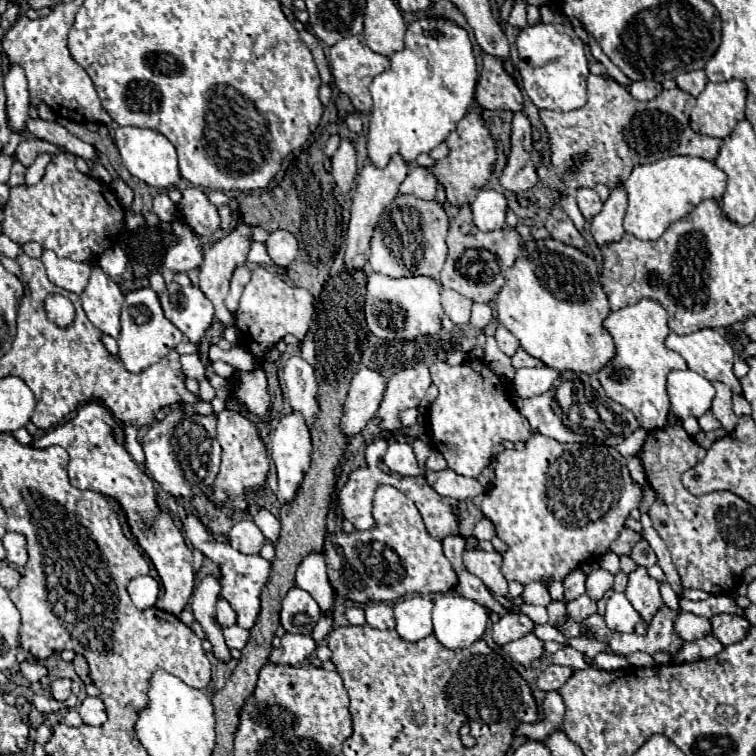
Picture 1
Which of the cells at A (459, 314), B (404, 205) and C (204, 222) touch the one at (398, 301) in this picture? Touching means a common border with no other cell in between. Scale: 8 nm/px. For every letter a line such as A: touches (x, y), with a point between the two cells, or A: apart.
A: touches (440, 302)
B: touches (403, 276)
C: apart

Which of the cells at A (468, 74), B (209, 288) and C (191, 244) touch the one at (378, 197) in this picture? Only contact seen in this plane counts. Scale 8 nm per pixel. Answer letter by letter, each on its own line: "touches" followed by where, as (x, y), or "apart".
A: touches (389, 161)
B: apart
C: apart

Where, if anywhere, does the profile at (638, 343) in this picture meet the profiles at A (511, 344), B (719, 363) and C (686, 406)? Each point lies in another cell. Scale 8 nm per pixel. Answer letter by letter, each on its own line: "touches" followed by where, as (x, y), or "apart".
A: apart
B: touches (675, 351)
C: touches (666, 388)

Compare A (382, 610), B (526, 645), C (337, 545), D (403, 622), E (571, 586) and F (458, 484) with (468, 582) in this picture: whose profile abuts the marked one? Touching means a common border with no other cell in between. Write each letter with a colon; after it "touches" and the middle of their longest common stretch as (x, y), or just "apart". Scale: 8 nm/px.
A: apart
B: apart
C: touches (456, 575)
D: apart
E: apart
F: apart

